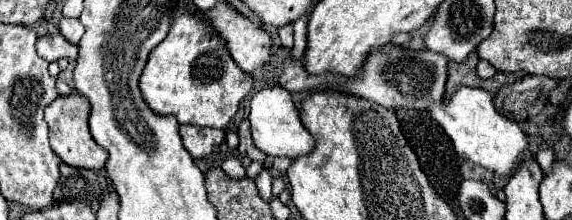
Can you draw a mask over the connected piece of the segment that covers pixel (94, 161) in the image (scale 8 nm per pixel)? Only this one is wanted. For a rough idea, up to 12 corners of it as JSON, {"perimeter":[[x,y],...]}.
{"perimeter":[[60,95],[44,109],[50,145],[66,165],[104,169],[88,129],[90,101]]}

